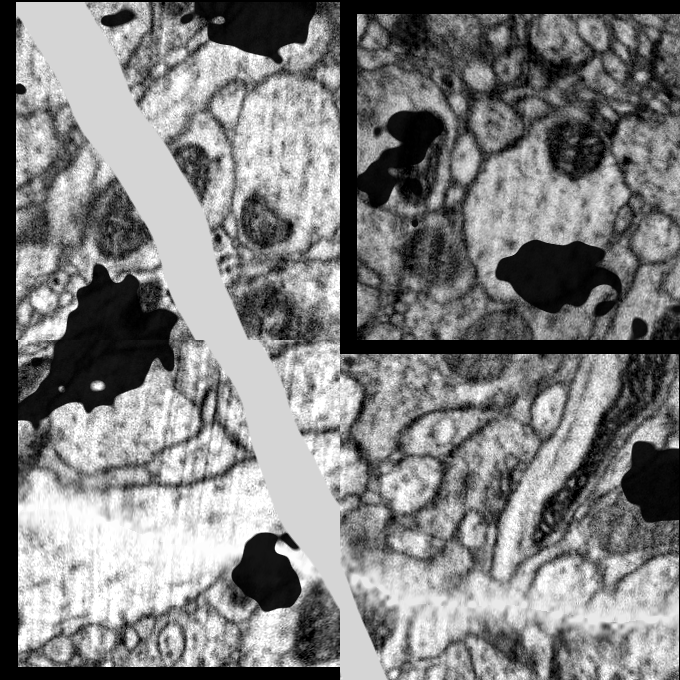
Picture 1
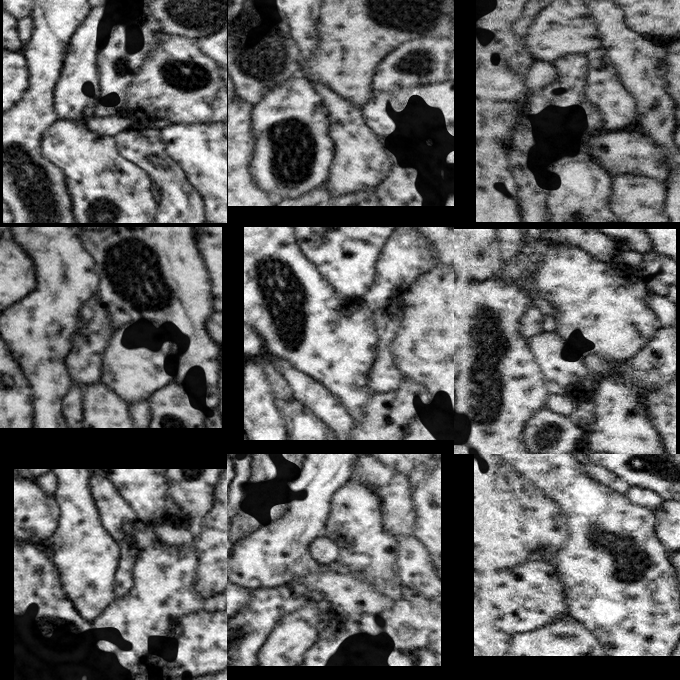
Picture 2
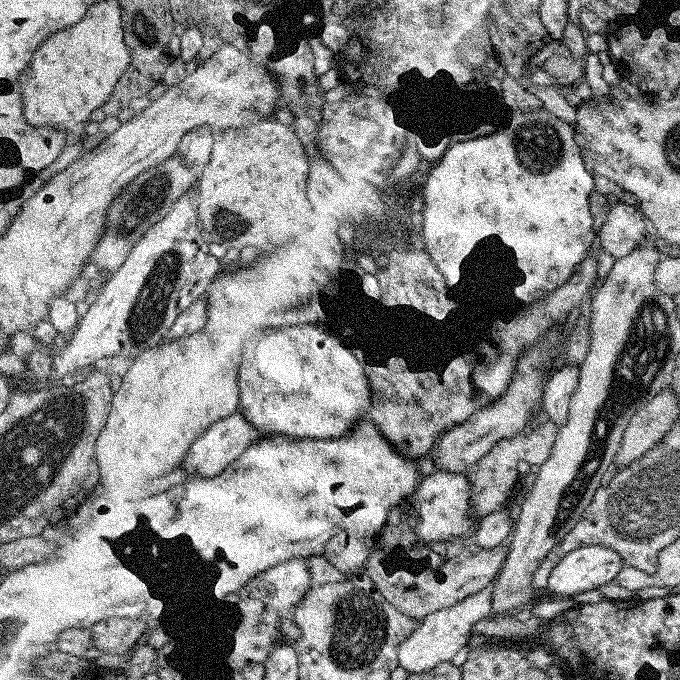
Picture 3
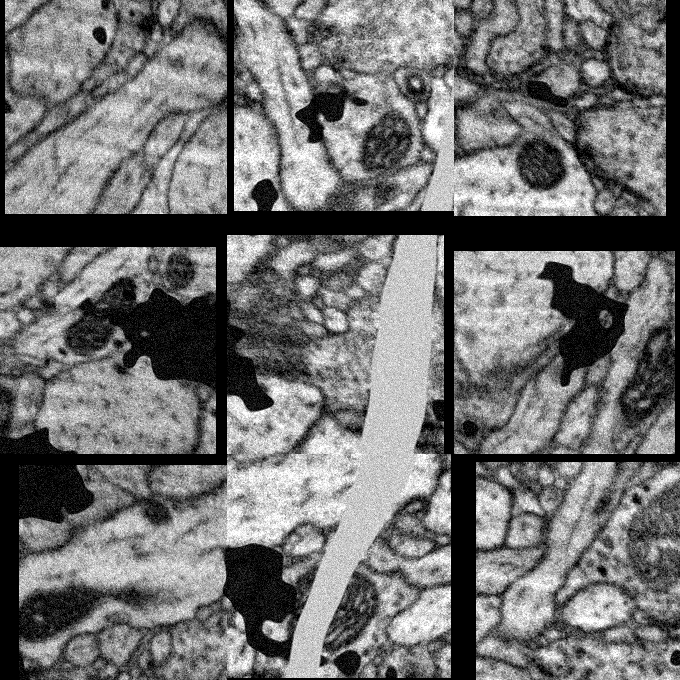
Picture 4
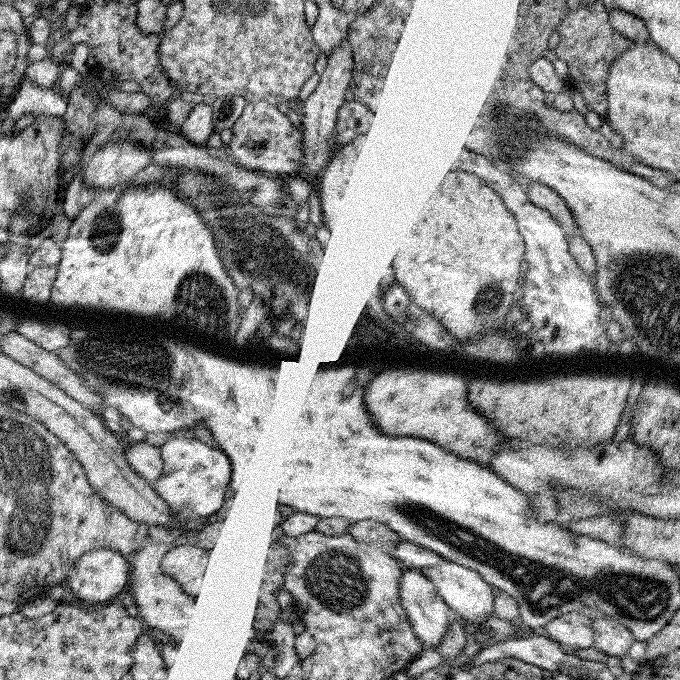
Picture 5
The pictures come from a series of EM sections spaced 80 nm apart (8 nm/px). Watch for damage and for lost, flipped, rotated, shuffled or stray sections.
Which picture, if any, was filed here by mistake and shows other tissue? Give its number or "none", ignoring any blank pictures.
2

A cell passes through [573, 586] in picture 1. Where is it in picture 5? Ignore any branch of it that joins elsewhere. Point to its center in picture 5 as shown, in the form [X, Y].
[101, 578]

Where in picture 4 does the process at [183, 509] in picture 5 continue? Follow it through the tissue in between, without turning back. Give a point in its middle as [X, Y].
[483, 512]

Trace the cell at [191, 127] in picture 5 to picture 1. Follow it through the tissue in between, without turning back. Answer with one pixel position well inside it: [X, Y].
[468, 159]

